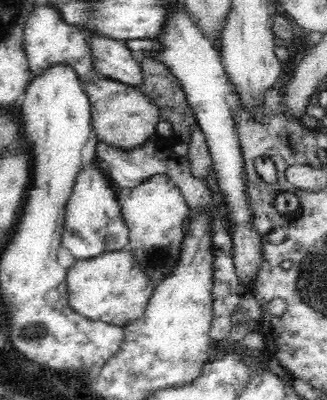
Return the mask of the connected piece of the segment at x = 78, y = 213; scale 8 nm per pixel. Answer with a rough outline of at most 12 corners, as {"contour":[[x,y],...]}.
{"contour":[[93,158],[65,206],[61,244],[75,259],[123,250],[118,190]]}

